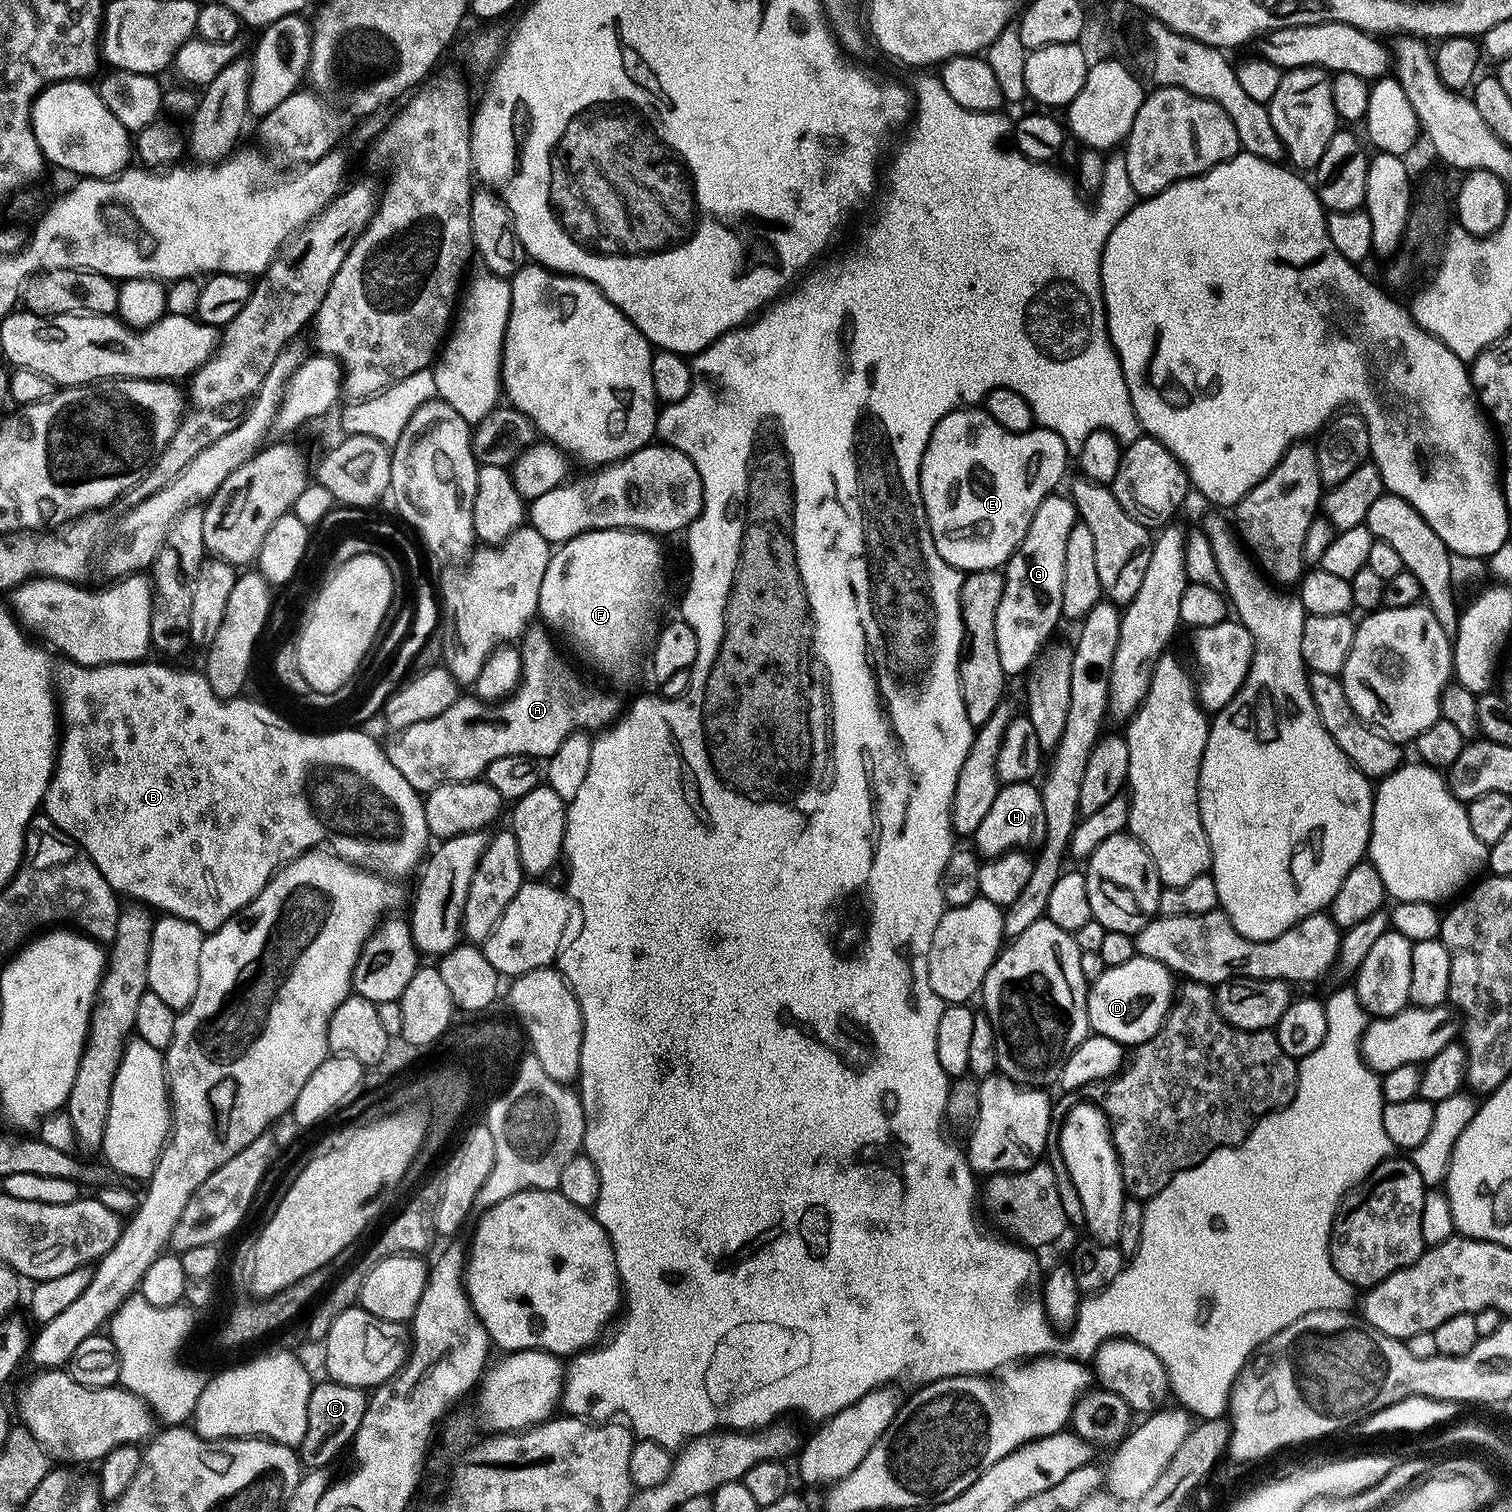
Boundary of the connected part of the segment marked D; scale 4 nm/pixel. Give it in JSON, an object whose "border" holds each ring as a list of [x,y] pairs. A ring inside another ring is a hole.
{"border":[[[1134,955],[1122,966],[1106,968],[1088,989],[1088,1026],[1123,1046],[1144,1044],[1164,1025],[1174,1003],[1174,974],[1154,958]]]}

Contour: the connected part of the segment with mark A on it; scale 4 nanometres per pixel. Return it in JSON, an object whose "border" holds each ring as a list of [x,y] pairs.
{"border":[[[544,626],[529,627],[519,641],[522,674],[520,684],[515,692],[505,700],[485,702],[477,700],[475,695],[461,695],[442,714],[430,718],[426,722],[414,722],[414,726],[403,729],[392,745],[387,745],[386,751],[390,762],[398,769],[398,774],[410,782],[416,791],[427,794],[440,784],[454,780],[474,780],[483,777],[485,770],[494,762],[494,758],[506,758],[506,754],[526,754],[537,758],[547,758],[562,746],[562,742],[572,732],[585,730],[604,730],[621,715],[622,707],[608,692],[600,688],[591,688],[580,676],[556,653],[552,645],[553,637]]]}

